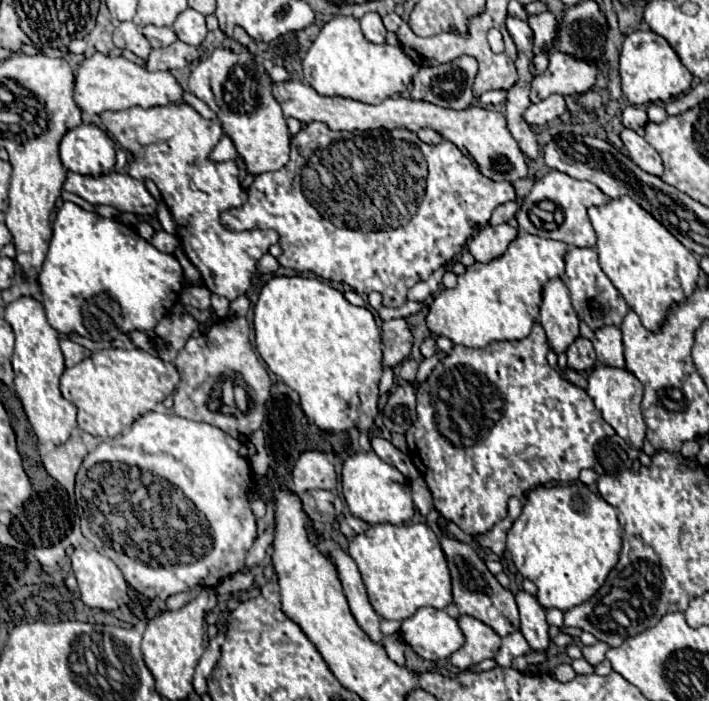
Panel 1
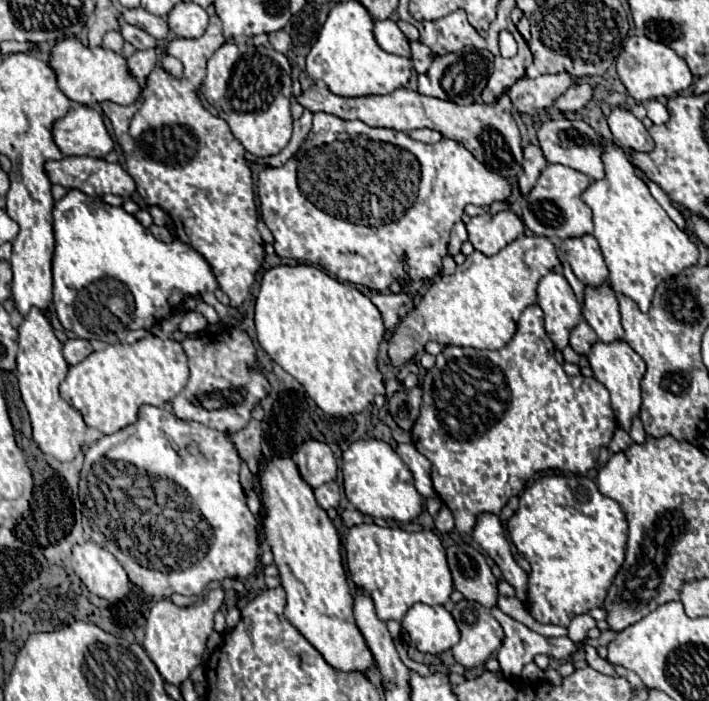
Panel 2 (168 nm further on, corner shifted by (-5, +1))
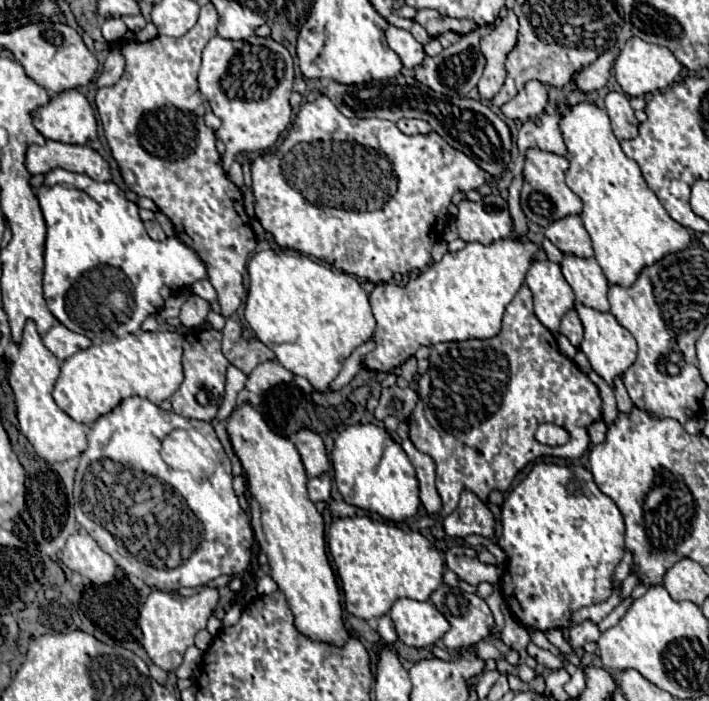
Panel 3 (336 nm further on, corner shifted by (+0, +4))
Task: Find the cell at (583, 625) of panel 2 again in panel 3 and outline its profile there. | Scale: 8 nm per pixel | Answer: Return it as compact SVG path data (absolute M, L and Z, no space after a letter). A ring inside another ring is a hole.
M621 584L613 590L613 594L611 594L603 604L595 604L595 606L591 606L591 608L581 608L579 612L575 612L575 614L573 614L573 624L571 624L571 626L579 624L579 622L583 622L583 620L601 622L619 602L621 602Z

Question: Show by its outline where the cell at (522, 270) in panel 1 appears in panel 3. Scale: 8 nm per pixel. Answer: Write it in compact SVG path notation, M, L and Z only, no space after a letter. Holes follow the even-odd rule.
M513 238L493 240L491 244L469 242L459 252L447 252L405 286L377 284L369 294L371 310L377 320L373 332L375 348L367 352L363 366L373 372L391 372L411 358L419 346L439 342L493 338L501 328L507 304L525 280L525 272L535 260L537 246Z

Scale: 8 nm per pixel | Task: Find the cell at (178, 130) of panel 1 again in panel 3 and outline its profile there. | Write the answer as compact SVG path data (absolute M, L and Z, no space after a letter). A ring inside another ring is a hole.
M207 2L197 24L181 38L111 42L111 50L125 58L125 72L117 84L97 92L95 104L125 184L139 196L151 198L175 224L177 238L193 248L207 266L221 314L231 316L241 304L243 274L257 238L247 224L241 190L221 168L215 132L205 124L205 106L197 88L201 52L217 34L217 22L217 10Z

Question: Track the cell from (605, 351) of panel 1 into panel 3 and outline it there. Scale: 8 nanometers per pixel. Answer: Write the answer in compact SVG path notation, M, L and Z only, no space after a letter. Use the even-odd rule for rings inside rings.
M563 254L561 270L563 270L565 280L573 288L577 302L601 312L609 310L609 302L607 302L609 282L603 276L603 270L599 268L593 256L579 258L573 254Z

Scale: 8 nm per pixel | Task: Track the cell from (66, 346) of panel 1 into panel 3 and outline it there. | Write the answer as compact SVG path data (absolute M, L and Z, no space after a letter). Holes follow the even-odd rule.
M55 322L53 328L43 336L43 344L51 350L51 354L57 360L65 360L65 358L73 356L75 352L79 352L83 348L89 348L91 340L87 336L71 332L67 326Z

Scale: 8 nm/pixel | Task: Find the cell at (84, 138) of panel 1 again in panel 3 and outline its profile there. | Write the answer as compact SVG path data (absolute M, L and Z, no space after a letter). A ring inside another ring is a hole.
M71 88L55 94L45 106L33 110L33 126L49 140L85 144L97 136L97 120L87 98Z

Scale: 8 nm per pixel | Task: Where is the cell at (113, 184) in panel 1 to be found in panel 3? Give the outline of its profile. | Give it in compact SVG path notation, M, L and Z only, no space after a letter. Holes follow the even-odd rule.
M47 140L45 146L29 146L25 152L25 168L29 174L47 174L53 168L65 168L71 172L87 174L93 180L109 182L109 164L89 146L79 144L65 144Z

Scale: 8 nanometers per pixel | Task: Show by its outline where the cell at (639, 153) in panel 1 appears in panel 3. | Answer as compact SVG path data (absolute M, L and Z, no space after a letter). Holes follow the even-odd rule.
M609 92L605 96L605 108L607 108L607 114L611 118L613 132L619 140L629 140L629 138L637 136L639 122L635 118L633 108L629 106L629 100L625 94Z

